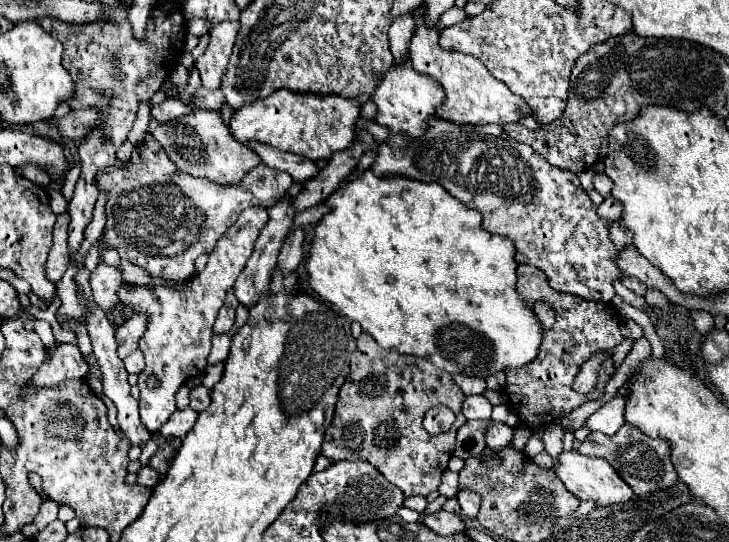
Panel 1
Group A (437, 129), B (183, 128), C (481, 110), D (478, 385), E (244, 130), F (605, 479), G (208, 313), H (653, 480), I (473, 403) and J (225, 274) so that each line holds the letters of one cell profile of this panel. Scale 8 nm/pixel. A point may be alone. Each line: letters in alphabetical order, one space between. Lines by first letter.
A
B
C
D
E
F
G J
H
I

